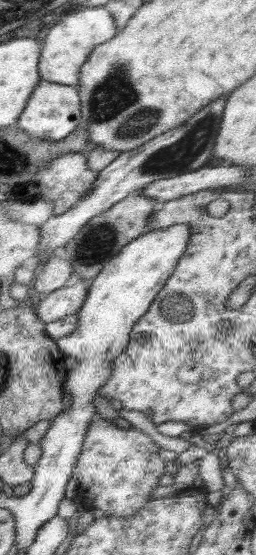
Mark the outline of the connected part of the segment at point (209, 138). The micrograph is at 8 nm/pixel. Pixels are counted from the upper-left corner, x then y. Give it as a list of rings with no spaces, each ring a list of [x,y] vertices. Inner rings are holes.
[[[228,94],[210,101],[208,106],[202,108],[192,118],[188,118],[188,121],[149,140],[145,145],[121,152],[115,160],[100,170],[91,189],[81,200],[64,214],[53,216],[40,225],[41,239],[36,248],[36,255],[34,255],[35,261],[32,263],[37,269],[36,272],[52,256],[61,255],[64,245],[78,236],[80,229],[98,213],[108,210],[117,202],[124,200],[130,193],[140,190],[144,185],[155,180],[178,176],[202,168],[206,164],[206,160],[212,157],[226,98],[228,98]]]

